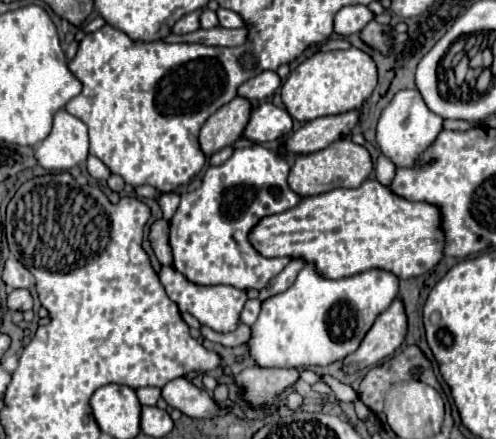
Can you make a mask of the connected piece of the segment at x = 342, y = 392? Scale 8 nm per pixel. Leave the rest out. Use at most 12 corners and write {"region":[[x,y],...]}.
{"region":[[330,375],[320,381],[332,388],[340,402],[352,402],[358,396],[350,386]]}

